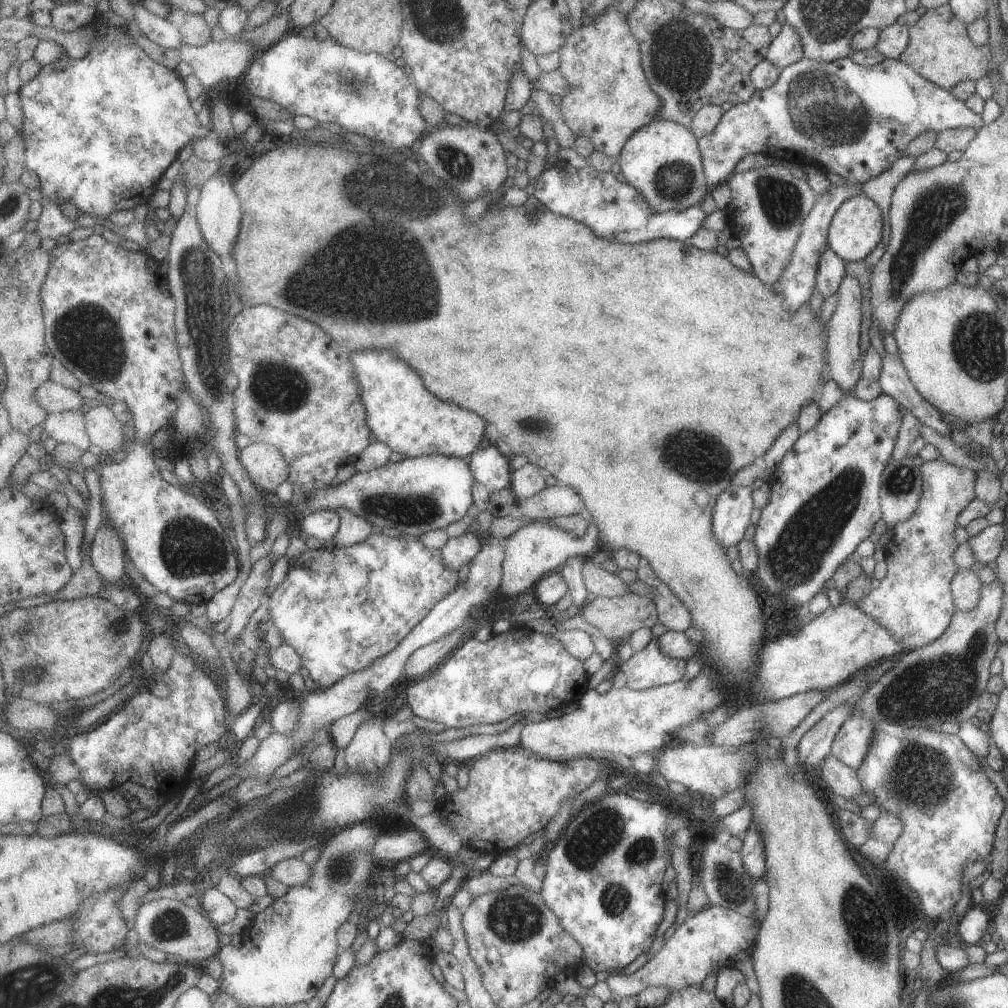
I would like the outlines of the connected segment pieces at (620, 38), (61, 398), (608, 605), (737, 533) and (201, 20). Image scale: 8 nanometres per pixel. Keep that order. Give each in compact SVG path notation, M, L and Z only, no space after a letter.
M611 5L606 7L602 14L596 16L592 24L580 26L575 31L561 53L563 58L561 71L570 84L570 94L562 98L560 105L564 119L579 137L590 138L595 150L619 160L629 138L636 131L640 131L642 126L654 122L661 107L661 100L650 88L642 68L640 41L634 36L627 15L612 10Z
M54 380L42 384L38 388L38 400L50 413L74 412L82 410L86 404L86 397L79 390L68 388Z
M635 593L626 594L620 598L596 596L590 605L580 608L578 613L586 619L588 624L596 626L599 629L599 634L612 643L624 642L635 630L644 628L644 626L652 628L654 624L659 622L657 606L651 599L651 595L643 597Z
M728 487L716 499L713 508L712 532L725 549L737 546L750 526L753 487Z
M172 7L170 19L182 30L185 44L202 47L214 41L214 28L204 14Z

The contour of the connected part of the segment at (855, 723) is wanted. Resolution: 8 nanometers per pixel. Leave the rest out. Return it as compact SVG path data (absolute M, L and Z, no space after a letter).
M852 712L842 723L831 746L831 755L855 771L862 766L874 738L874 722Z

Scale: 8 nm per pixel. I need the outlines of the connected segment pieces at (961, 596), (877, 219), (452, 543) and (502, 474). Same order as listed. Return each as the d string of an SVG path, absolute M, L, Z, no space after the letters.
M971 568L961 569L951 582L951 591L958 610L970 612L980 602L980 588L984 583Z
M865 194L848 198L834 213L829 225L828 246L846 262L865 260L882 240L884 218L880 206Z
M467 532L460 537L452 537L442 548L442 556L446 558L446 564L450 568L462 570L466 564L477 558L482 552L483 542L476 532Z
M496 444L477 451L470 459L477 480L488 486L491 493L513 486L512 460L500 452Z

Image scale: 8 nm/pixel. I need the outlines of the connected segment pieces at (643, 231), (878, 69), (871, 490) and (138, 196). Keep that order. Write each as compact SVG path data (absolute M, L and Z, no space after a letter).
M558 161L535 182L532 191L550 210L590 224L590 228L594 228L598 236L616 242L620 240L640 244L651 240L670 239L685 243L690 236L698 232L700 224L707 216L701 205L694 205L682 211L656 212L634 186L618 181L611 171L598 172L590 164L578 169Z
M850 57L838 58L834 62L816 62L816 60L810 60L810 58L803 58L798 62L789 64L786 68L782 68L780 76L776 80L774 86L766 88L764 90L755 89L754 94L748 102L742 102L742 104L736 104L730 110L722 115L722 118L718 121L718 126L710 132L704 134L698 138L698 144L700 147L702 164L704 169L704 176L706 176L706 182L712 189L717 184L724 183L735 172L734 168L737 161L741 161L742 158L751 154L765 154L775 157L776 160L790 160L795 164L799 163L804 167L814 165L826 172L836 172L844 178L846 181L864 183L871 178L880 176L883 172L886 172L896 160L903 156L904 150L913 138L920 136L924 132L932 130L932 132L942 132L946 129L954 128L974 128L974 130L980 130L984 125L981 115L974 114L965 101L958 100L952 92L945 88L939 87L937 84L922 78L913 68L910 68L907 64L904 64L899 59L885 58L882 62L875 64L871 67L863 67L856 64Z
M884 392L870 401L851 396L842 396L840 401L834 404L830 410L826 413L822 413L817 425L799 436L792 450L789 451L784 456L784 459L773 469L772 477L769 481L771 496L766 506L761 510L761 517L757 524L753 540L759 554L759 562L755 573L758 575L758 578L762 580L762 584L768 592L775 595L781 594L788 596L792 598L792 600L796 600L800 605L808 604L814 596L823 592L826 581L832 578L839 566L850 559L850 556L852 556L856 548L858 548L858 544L873 533L876 522L882 518L879 496L882 475L886 465L889 463L888 459L892 456L896 444L898 430L900 429L900 424L902 424L903 410L904 406L902 406L896 398Z
M100 20L92 24L92 28L97 27L100 30L98 40L92 44L86 58L73 59L66 54L54 64L42 66L40 74L23 85L20 93L26 112L23 131L27 166L40 176L46 198L54 200L58 206L64 202L75 204L82 215L111 220L116 212L148 205L182 149L197 139L213 136L213 133L192 106L188 86L179 71L156 62L122 27Z

